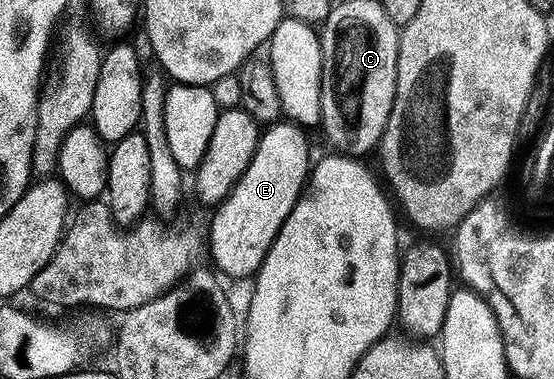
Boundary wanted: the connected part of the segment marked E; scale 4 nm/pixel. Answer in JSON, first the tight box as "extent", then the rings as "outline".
{"extent":[211,121,312,279],"outline":[[[280,121],[272,123],[259,136],[259,144],[245,169],[245,173],[236,181],[235,188],[223,198],[223,202],[214,208],[215,216],[211,219],[211,259],[224,276],[232,275],[235,279],[254,276],[265,261],[277,233],[283,222],[289,217],[293,205],[303,194],[303,188],[309,178],[312,166],[311,151],[307,148],[304,128],[298,123]]]}

